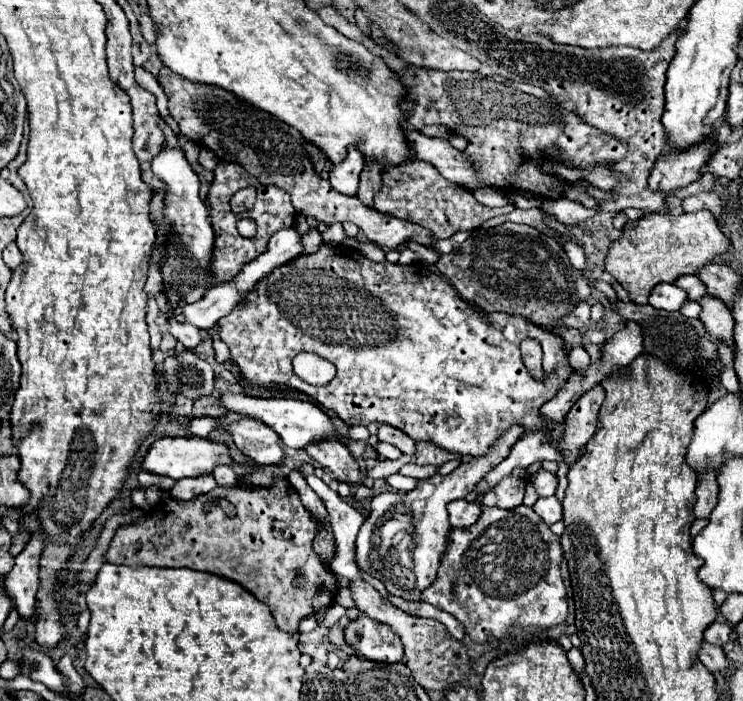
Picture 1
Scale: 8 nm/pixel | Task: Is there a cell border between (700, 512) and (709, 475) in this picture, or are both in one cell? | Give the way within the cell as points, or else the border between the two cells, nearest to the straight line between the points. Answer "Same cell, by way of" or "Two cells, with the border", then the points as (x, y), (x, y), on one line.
Same cell, by way of (703, 494)

